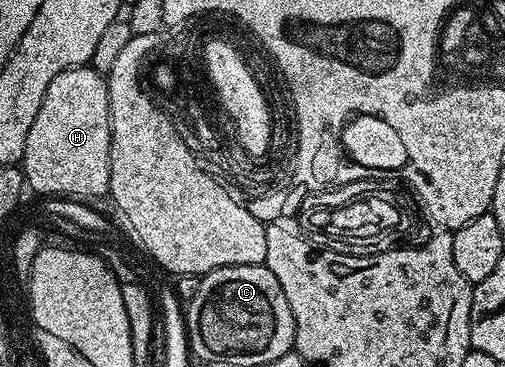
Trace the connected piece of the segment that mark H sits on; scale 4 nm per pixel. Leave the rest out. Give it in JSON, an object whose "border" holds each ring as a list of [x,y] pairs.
{"border":[[[76,65],[72,69],[62,71],[54,75],[50,82],[50,87],[46,87],[46,95],[42,99],[42,107],[38,107],[38,115],[34,119],[34,124],[30,126],[30,135],[26,135],[26,151],[22,162],[22,172],[29,190],[43,195],[59,195],[61,198],[92,199],[90,197],[100,197],[109,192],[110,183],[110,150],[112,150],[112,124],[110,123],[110,95],[108,94],[108,83],[105,74],[88,65]]]}

